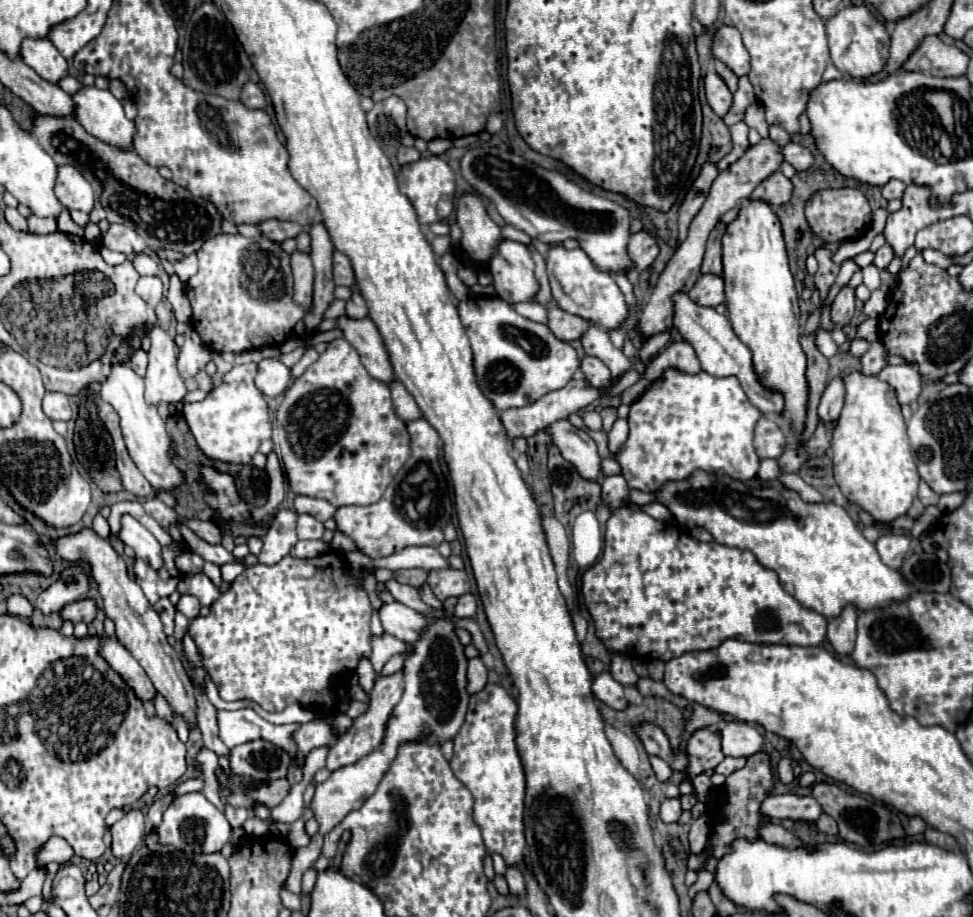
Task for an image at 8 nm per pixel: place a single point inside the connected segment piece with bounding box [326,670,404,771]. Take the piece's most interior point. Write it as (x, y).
(367, 731)

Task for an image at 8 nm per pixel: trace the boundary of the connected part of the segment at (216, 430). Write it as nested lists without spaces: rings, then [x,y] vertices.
[[[256,363],[236,365],[222,383],[200,403],[184,403],[184,419],[198,447],[210,457],[228,463],[250,463],[264,439],[270,439],[270,415],[264,395],[256,389]]]

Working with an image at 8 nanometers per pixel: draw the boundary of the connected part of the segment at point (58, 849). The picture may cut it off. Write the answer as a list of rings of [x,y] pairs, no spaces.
[[[50,837],[48,843],[38,853],[38,865],[44,867],[50,861],[56,863],[68,863],[74,857],[74,849],[62,839],[62,837]]]

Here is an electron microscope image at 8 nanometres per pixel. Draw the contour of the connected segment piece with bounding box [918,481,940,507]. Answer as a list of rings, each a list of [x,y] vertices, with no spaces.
[[[924,481],[920,483],[920,489],[918,489],[918,499],[920,499],[926,507],[928,507],[928,505],[936,505],[936,503],[938,503],[938,497],[940,497],[940,495],[938,495],[938,493],[934,493],[934,491],[932,491],[932,489],[924,483]]]

